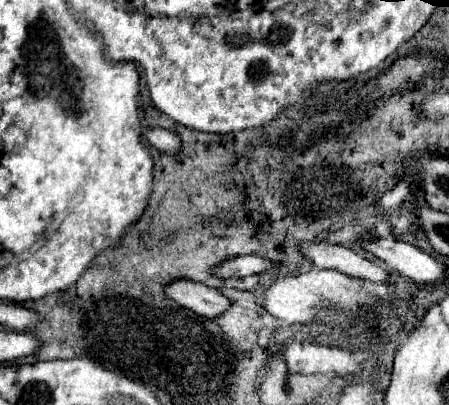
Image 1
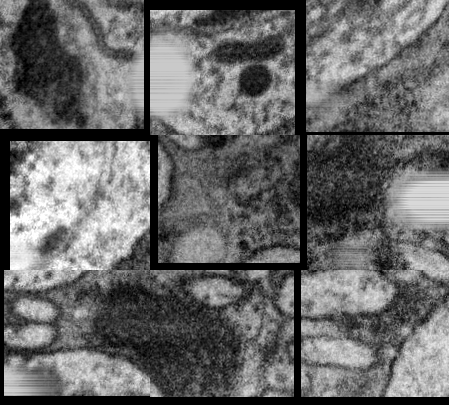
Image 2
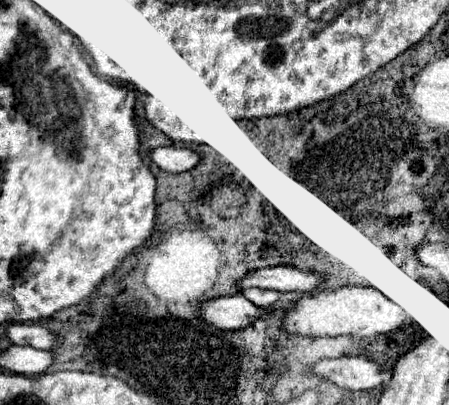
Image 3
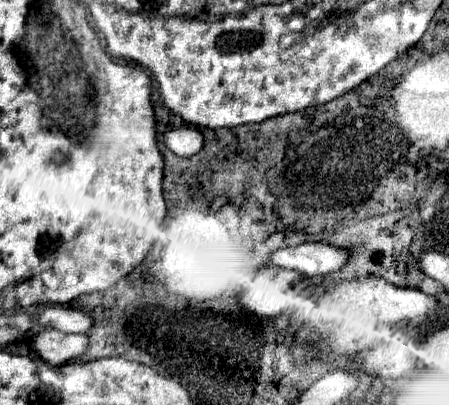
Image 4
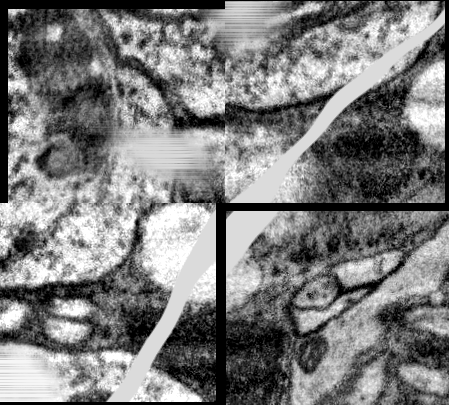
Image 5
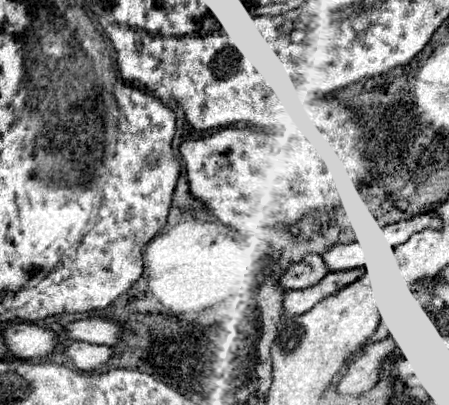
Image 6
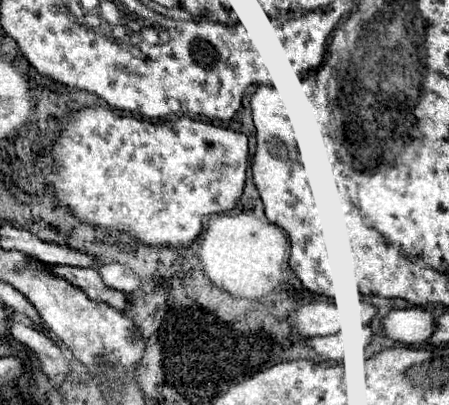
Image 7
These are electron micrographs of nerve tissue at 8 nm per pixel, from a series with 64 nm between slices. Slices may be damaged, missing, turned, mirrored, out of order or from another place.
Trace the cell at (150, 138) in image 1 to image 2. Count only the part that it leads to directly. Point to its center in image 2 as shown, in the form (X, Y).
(182, 136)

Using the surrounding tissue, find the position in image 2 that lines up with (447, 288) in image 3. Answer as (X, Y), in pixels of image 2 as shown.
(440, 290)

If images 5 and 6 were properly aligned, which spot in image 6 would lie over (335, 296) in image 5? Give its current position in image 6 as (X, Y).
(316, 278)

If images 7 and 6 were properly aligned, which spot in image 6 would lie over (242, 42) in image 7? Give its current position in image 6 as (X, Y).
(184, 53)

